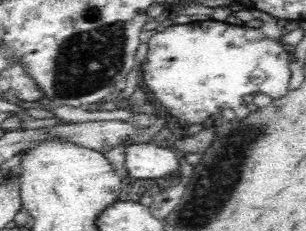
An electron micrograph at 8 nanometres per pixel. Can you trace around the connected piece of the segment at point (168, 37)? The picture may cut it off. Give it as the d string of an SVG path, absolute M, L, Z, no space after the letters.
M210 19L209 23L173 24L163 32L152 35L147 41L149 51L142 64L141 75L145 88L151 90L170 116L182 122L214 122L220 110L232 108L237 120L244 120L249 114L243 101L247 94L268 94L272 99L286 96L290 80L290 56L280 41L266 38L258 28L246 25L232 25L225 21Z

